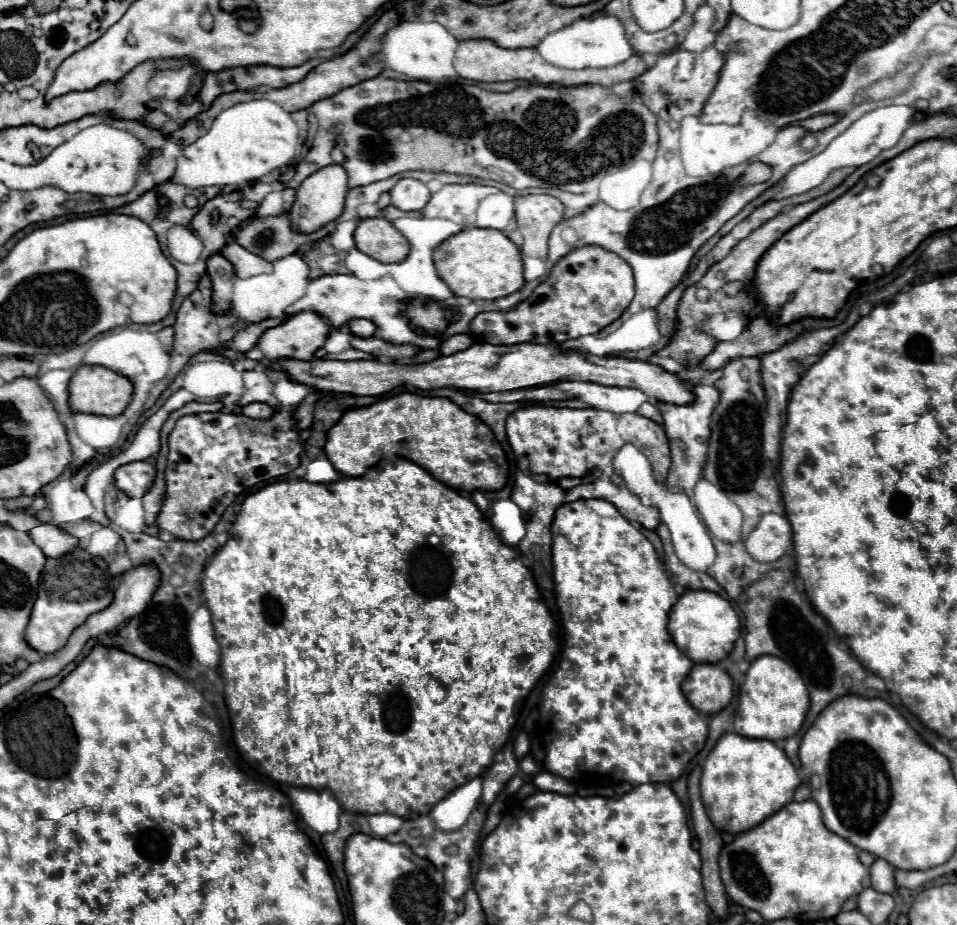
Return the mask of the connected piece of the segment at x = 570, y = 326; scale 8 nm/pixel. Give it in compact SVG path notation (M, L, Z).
M580 247L560 259L550 277L542 281L536 291L516 309L500 313L480 313L470 323L470 335L476 341L492 345L516 343L564 343L582 335L596 335L606 325L620 319L634 297L632 269L616 253L602 247Z

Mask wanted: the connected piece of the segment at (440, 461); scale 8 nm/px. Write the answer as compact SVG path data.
M400 393L382 399L370 407L348 409L342 415L342 419L328 431L328 441L324 445L324 451L326 457L332 461L334 469L344 477L362 477L370 467L378 465L390 455L396 455L414 461L444 485L466 495L474 491L500 491L508 481L506 453L500 447L500 443L496 445L490 427L444 397L422 397L416 393Z

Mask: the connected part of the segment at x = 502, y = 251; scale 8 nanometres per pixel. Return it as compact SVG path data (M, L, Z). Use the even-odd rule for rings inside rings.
M464 229L448 237L434 253L434 265L448 289L466 299L494 301L524 287L522 257L518 247L496 229Z

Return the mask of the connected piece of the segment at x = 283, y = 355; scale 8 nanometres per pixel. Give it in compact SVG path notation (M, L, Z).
M304 311L288 317L282 325L268 329L256 347L262 351L268 361L266 367L270 369L284 359L312 361L316 349L326 343L328 335L330 329L326 323L316 313Z

